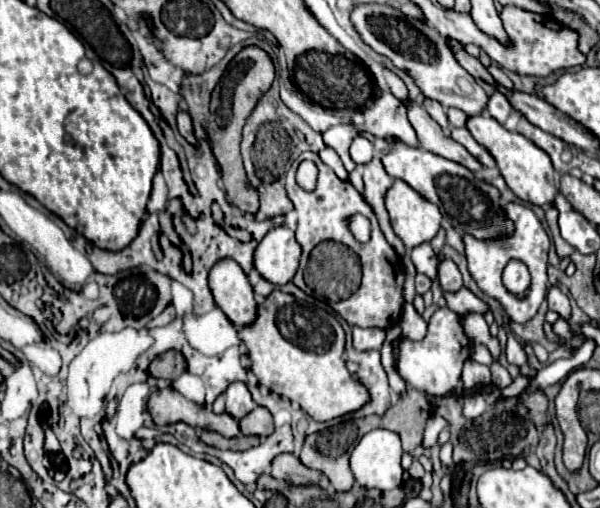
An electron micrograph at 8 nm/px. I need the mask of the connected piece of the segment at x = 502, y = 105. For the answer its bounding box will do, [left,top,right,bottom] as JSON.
[487,91,511,123]

